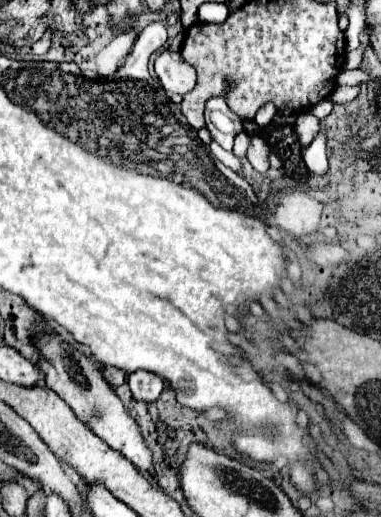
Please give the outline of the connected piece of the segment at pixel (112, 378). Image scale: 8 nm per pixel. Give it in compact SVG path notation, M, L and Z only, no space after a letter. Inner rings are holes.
M105 367L103 369L103 377L111 385L111 389L117 389L119 385L125 383L127 373L123 373L123 369L117 369L117 367Z

